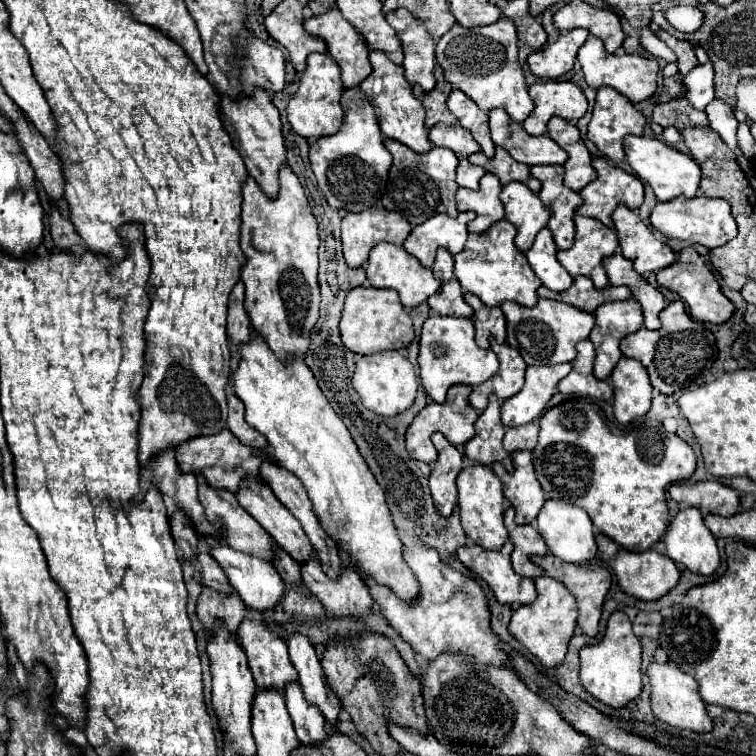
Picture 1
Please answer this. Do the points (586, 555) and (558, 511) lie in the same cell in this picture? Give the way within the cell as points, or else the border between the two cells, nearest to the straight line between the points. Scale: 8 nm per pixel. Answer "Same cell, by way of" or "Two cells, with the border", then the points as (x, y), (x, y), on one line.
Same cell, by way of (571, 535)

